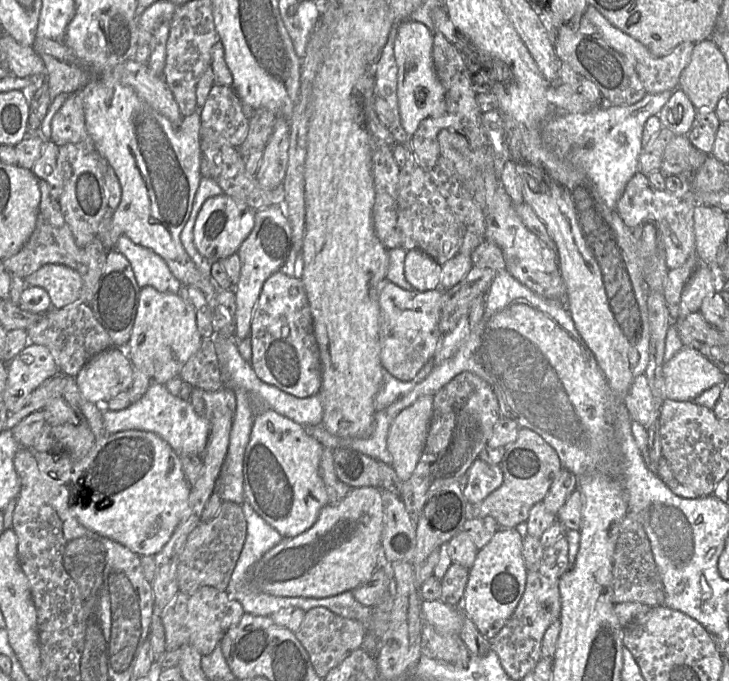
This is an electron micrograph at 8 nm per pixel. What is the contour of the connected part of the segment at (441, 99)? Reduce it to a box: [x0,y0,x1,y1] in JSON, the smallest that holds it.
[394,19,446,137]

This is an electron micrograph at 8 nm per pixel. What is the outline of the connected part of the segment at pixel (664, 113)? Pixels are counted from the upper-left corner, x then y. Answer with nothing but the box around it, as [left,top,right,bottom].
[659,88,697,136]

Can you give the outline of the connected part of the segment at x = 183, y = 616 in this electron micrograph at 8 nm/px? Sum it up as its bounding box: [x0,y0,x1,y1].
[161,586,244,656]

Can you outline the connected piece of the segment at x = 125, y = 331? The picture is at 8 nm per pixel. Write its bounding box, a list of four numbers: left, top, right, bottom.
[89,248,140,349]

